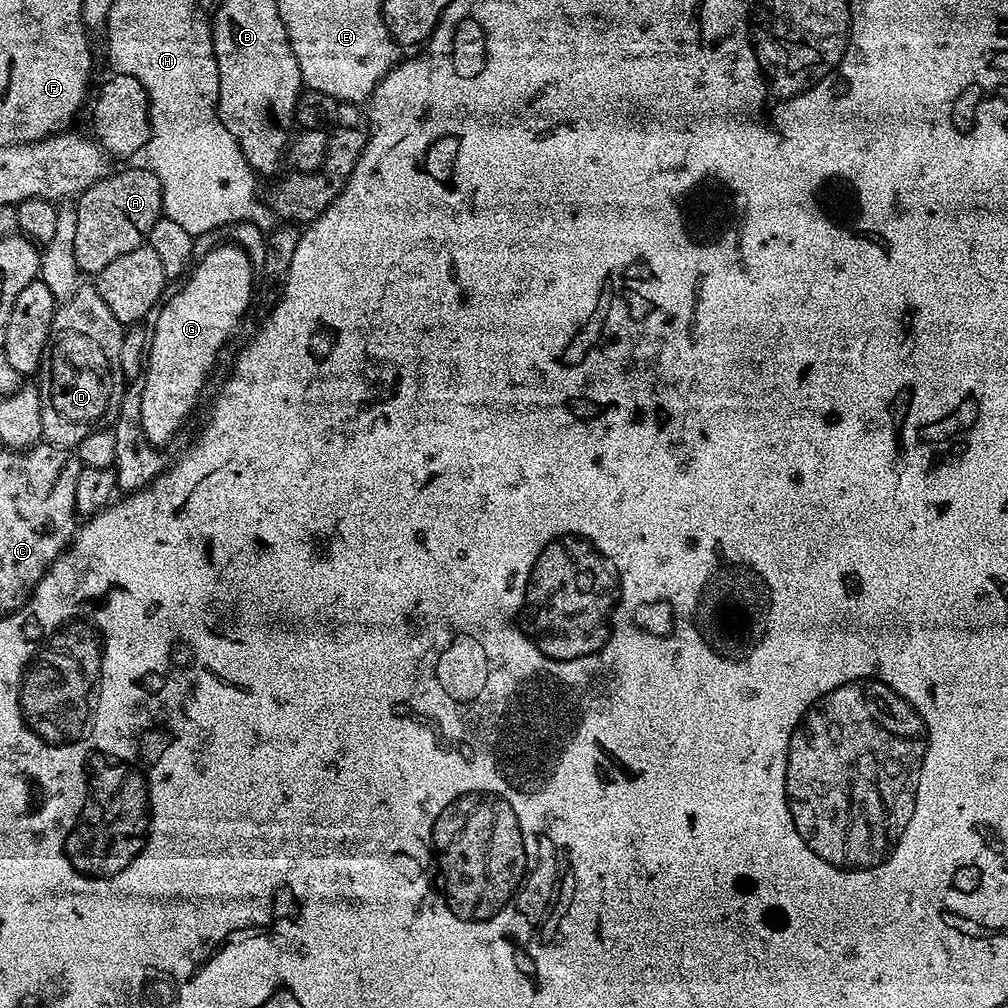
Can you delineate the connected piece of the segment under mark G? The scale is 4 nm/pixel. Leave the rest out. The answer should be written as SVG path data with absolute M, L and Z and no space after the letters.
M222 244L206 253L202 260L187 273L184 285L159 305L157 324L150 330L150 343L146 353L146 367L142 373L145 389L142 392L142 430L151 444L163 446L184 424L184 419L192 412L208 371L216 364L224 343L232 336L232 331L240 324L254 300L254 264L238 246Z

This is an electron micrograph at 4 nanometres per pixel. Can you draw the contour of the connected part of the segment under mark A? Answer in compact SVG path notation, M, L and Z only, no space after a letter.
M141 166L115 172L81 192L74 204L78 218L74 258L78 258L78 266L84 274L106 270L114 258L144 246L154 222L162 215L162 186L151 168Z

